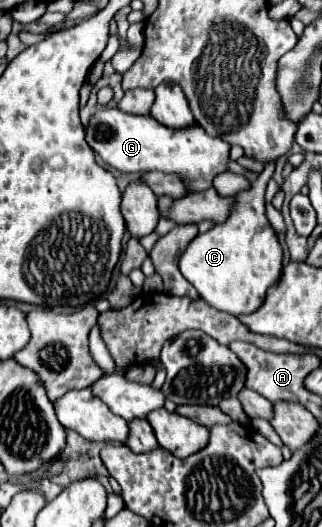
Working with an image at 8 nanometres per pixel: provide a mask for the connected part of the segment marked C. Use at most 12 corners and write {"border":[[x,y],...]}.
{"border":[[271,161],[179,259],[211,307],[257,311],[283,273]]}

